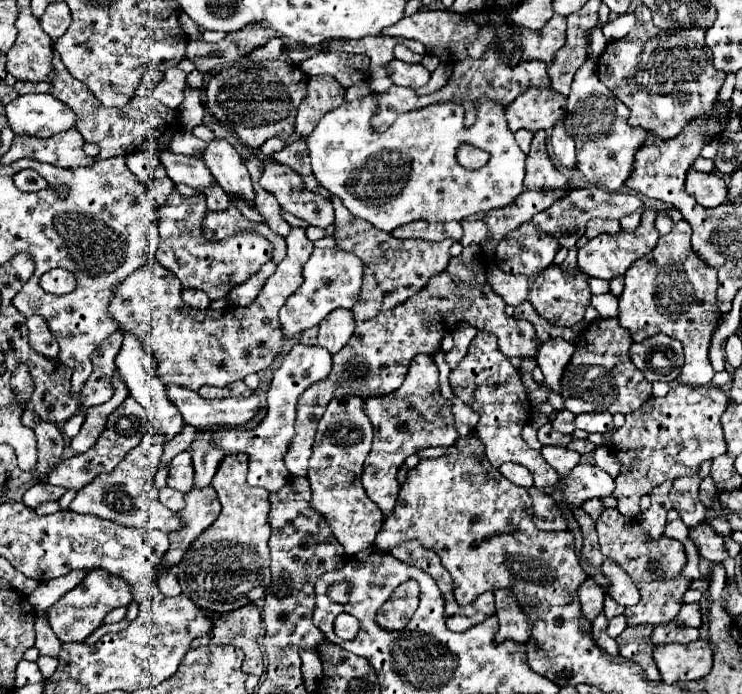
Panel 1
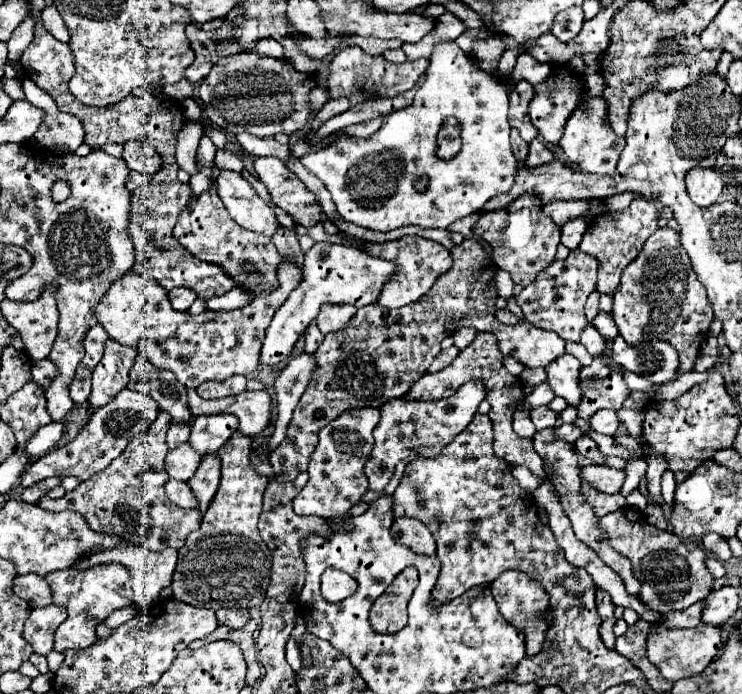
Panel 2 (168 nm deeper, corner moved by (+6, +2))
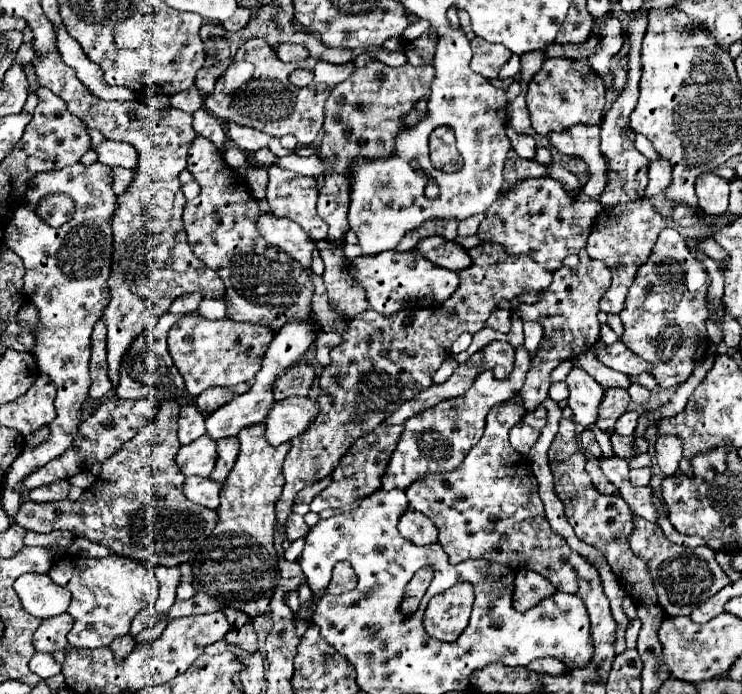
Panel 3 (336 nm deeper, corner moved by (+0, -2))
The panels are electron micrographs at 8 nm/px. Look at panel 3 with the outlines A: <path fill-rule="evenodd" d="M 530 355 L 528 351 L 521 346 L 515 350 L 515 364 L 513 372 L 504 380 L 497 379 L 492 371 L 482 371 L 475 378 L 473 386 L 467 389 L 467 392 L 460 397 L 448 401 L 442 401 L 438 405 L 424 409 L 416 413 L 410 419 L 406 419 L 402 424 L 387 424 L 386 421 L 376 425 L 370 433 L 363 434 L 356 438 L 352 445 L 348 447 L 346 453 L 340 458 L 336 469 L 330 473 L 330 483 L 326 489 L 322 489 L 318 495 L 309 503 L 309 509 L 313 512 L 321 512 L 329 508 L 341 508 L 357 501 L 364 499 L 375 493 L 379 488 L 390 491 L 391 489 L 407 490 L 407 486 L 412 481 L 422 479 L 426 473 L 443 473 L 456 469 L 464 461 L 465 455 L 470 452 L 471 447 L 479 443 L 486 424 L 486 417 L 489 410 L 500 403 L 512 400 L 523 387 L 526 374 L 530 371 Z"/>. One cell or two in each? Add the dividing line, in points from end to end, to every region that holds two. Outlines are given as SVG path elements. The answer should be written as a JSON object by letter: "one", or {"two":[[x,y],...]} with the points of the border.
{"A":{"two":[[402,423],[402,430],[389,454],[386,468],[380,476],[382,487]]}}

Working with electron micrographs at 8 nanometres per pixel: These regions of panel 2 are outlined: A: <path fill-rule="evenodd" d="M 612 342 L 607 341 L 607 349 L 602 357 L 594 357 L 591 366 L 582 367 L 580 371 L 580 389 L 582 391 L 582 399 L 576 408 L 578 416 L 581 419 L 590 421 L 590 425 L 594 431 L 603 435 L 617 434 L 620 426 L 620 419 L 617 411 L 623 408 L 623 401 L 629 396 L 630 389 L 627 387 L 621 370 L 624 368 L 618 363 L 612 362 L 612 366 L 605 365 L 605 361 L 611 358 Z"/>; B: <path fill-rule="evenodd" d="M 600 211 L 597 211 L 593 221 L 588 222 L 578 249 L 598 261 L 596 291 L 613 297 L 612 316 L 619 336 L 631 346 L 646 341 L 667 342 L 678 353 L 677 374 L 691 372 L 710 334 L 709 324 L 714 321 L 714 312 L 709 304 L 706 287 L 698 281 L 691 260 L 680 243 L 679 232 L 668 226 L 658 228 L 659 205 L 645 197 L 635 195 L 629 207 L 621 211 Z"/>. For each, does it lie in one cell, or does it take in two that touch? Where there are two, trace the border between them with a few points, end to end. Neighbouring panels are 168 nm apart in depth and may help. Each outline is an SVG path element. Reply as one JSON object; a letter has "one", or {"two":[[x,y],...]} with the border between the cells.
{"A":{"two":[[616,412],[610,408],[601,408],[589,420]]},"B":{"two":[[657,227],[644,242],[636,257],[623,270],[612,296]]}}

